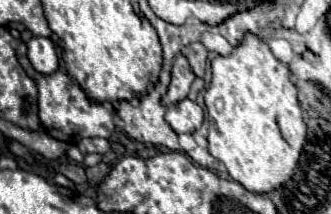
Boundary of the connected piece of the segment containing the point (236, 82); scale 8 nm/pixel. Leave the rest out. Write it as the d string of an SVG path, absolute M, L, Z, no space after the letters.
M247 34L231 56L213 58L211 68L213 78L205 92L211 156L221 160L229 176L249 192L265 194L283 186L295 174L307 141L307 126L289 70L253 34Z

